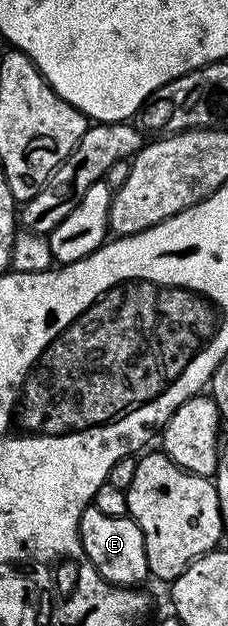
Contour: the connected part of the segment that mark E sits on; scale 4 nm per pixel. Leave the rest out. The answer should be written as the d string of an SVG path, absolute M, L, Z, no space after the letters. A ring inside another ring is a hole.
M94 504L84 510L79 518L79 539L93 568L106 582L114 586L138 587L139 582L148 581L147 557L141 528L132 518L105 516Z

